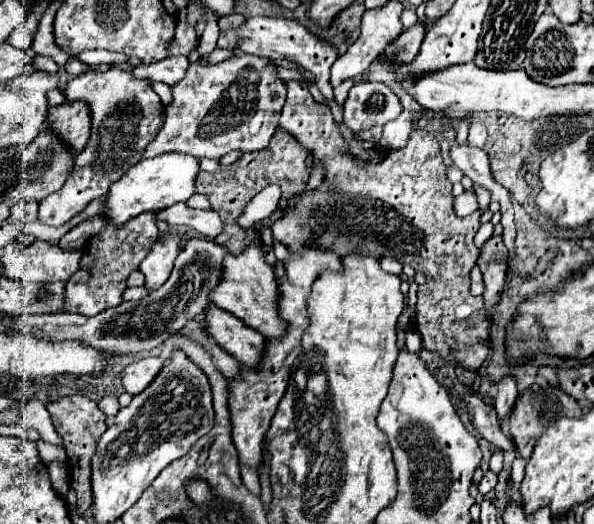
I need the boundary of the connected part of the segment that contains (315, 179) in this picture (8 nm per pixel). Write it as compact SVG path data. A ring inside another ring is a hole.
M319 164L315 168L313 168L311 170L310 178L309 178L308 185L305 189L305 191L309 192L309 191L317 188L323 180L324 173L325 173L325 169L321 164Z

